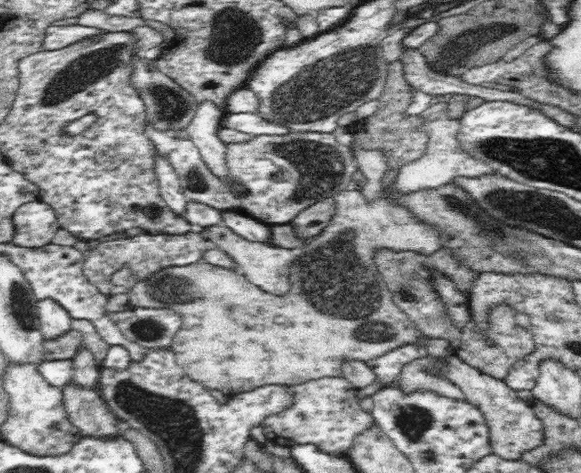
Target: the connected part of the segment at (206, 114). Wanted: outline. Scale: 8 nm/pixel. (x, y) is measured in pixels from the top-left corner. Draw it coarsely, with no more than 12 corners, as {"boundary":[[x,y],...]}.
{"boundary":[[199,103],[187,125],[189,139],[217,177],[229,177],[219,139],[221,109]]}

